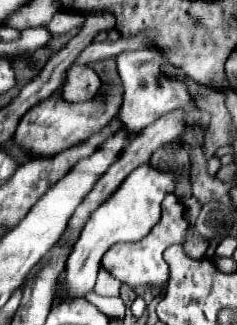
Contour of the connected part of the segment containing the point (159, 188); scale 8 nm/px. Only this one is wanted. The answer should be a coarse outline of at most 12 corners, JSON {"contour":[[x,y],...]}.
{"contour":[[133,170],[87,220],[61,298],[95,288],[103,254],[159,222],[175,174]]}

